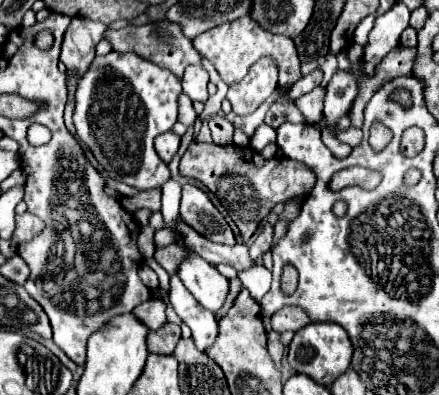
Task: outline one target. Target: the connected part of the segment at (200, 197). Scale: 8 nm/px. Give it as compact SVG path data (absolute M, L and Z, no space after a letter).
M192 184L182 186L180 218L190 228L194 228L198 234L206 236L212 242L220 242L220 244L236 242L228 222L222 218L218 208L210 202L206 192L202 192L198 186L192 186Z

